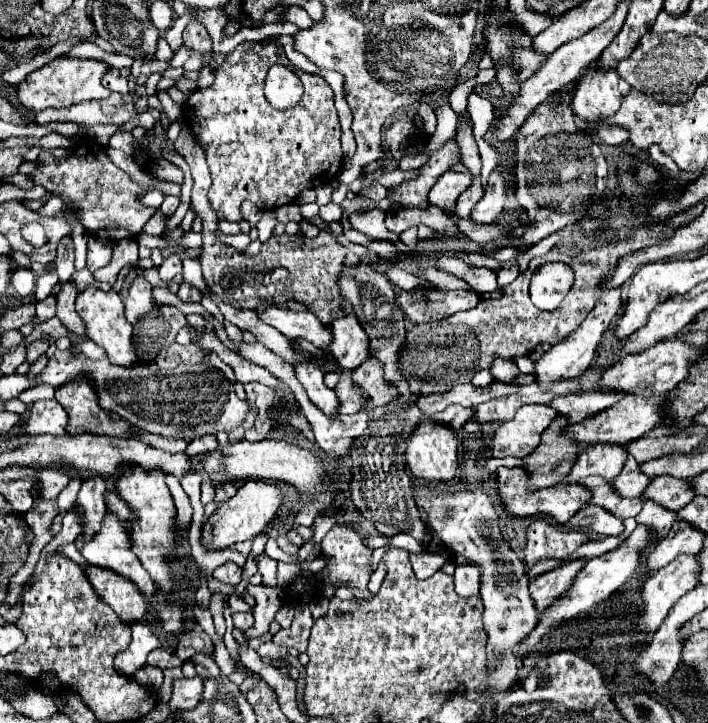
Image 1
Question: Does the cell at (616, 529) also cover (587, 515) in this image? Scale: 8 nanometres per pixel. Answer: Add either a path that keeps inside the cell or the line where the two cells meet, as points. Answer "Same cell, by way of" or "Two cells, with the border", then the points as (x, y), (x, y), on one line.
Same cell, by way of (601, 515)

